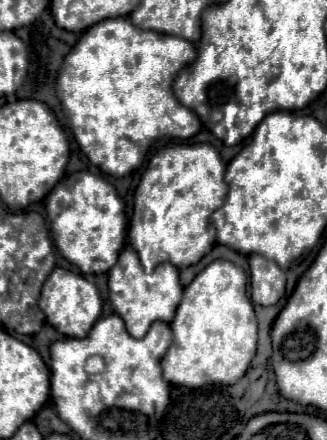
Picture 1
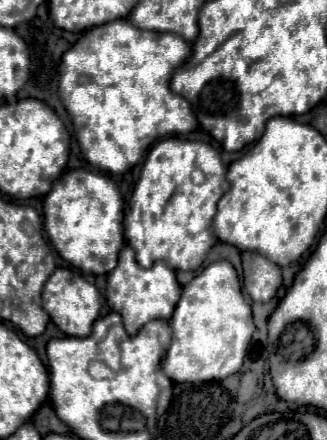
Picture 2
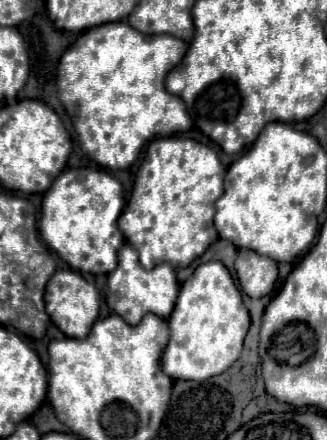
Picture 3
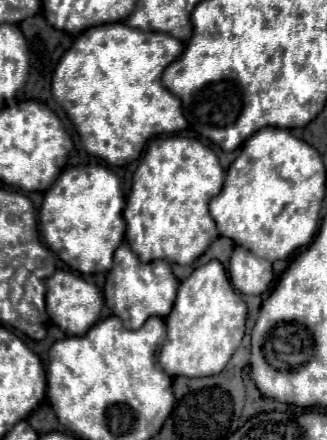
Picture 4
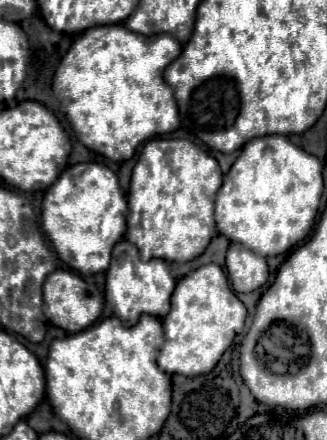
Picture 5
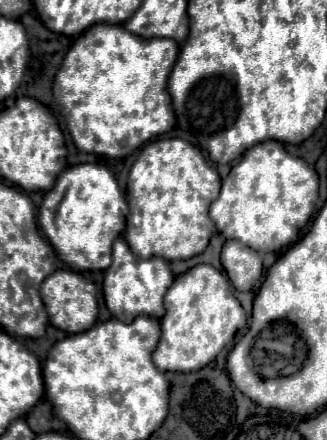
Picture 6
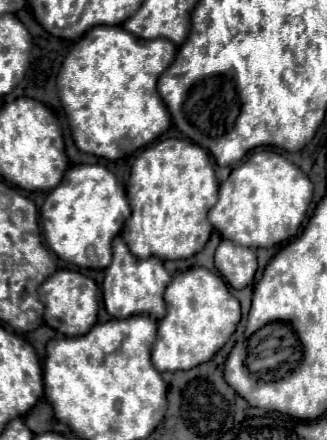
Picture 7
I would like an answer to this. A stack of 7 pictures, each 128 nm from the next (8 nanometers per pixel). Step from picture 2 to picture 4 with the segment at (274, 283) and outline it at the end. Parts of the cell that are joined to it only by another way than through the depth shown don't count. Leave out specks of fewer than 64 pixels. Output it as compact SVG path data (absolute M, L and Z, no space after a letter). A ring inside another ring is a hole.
M236 248L232 258L230 258L230 280L232 286L242 292L242 294L250 294L250 296L258 296L262 292L268 290L274 272L272 272L272 264L264 258L258 258L256 254L244 250L244 248Z

